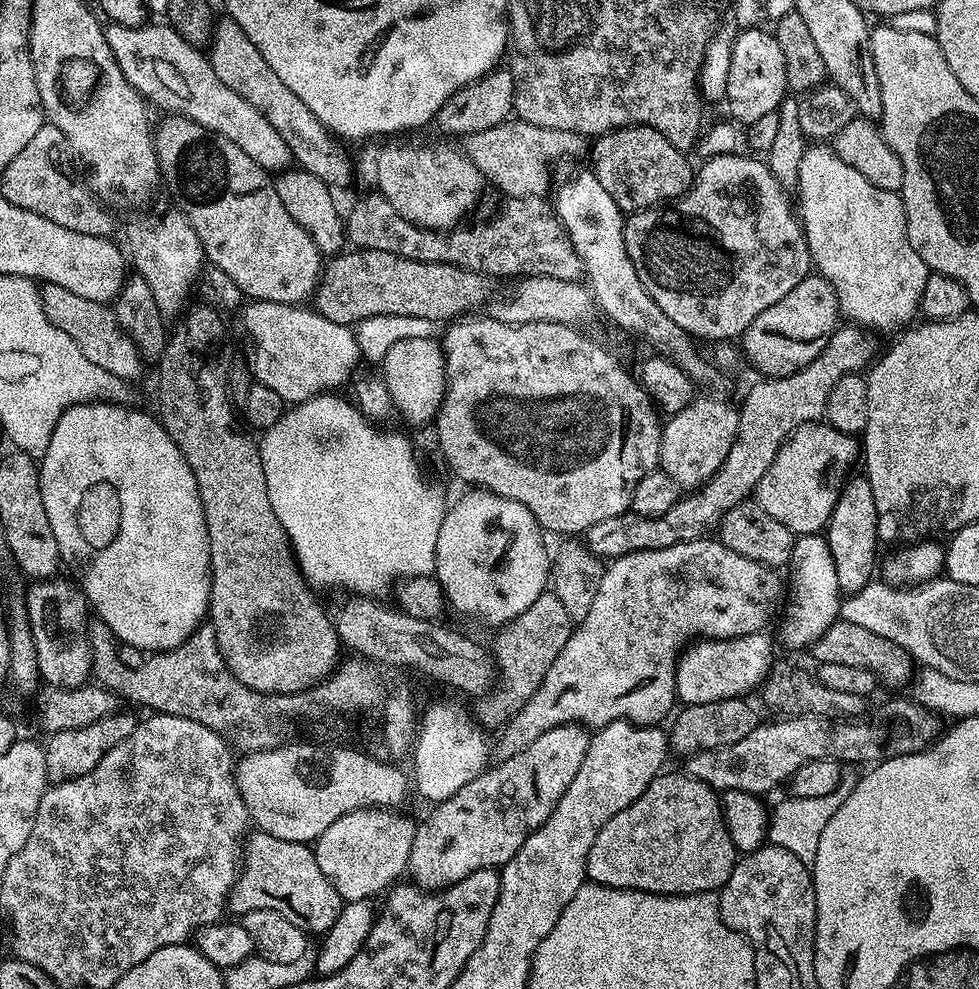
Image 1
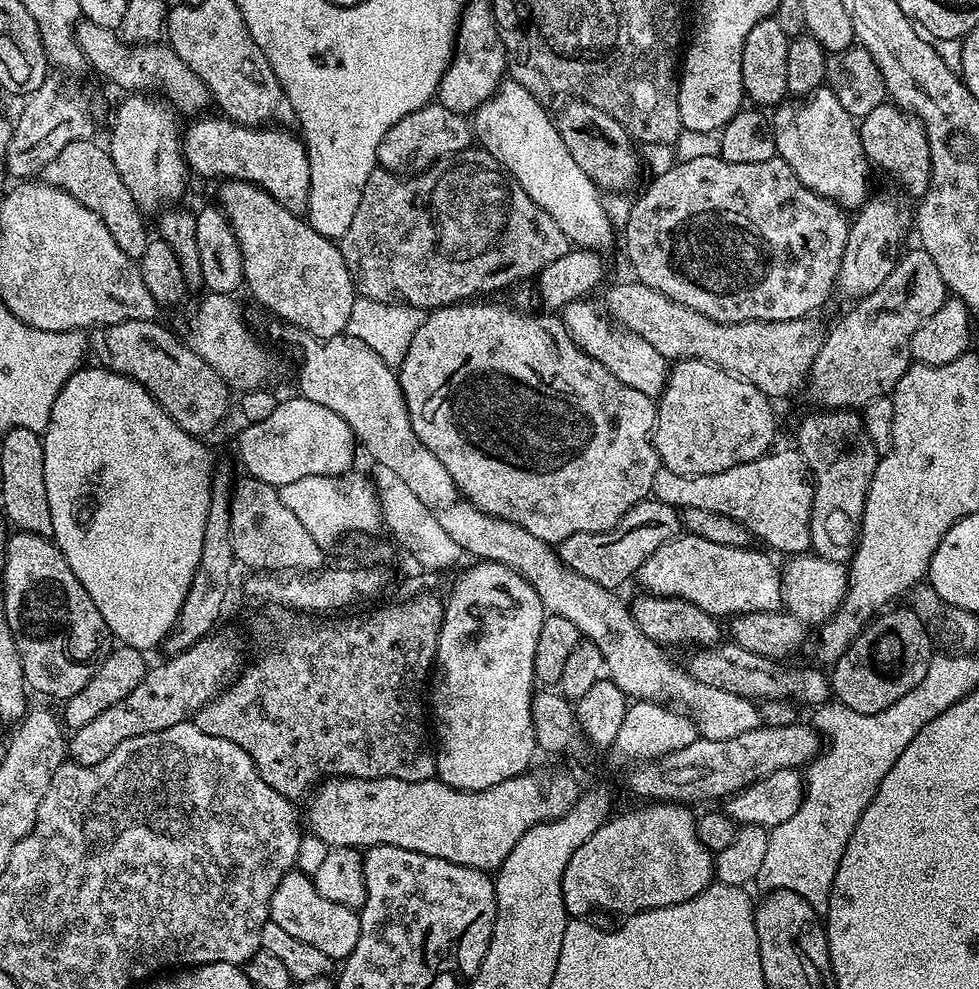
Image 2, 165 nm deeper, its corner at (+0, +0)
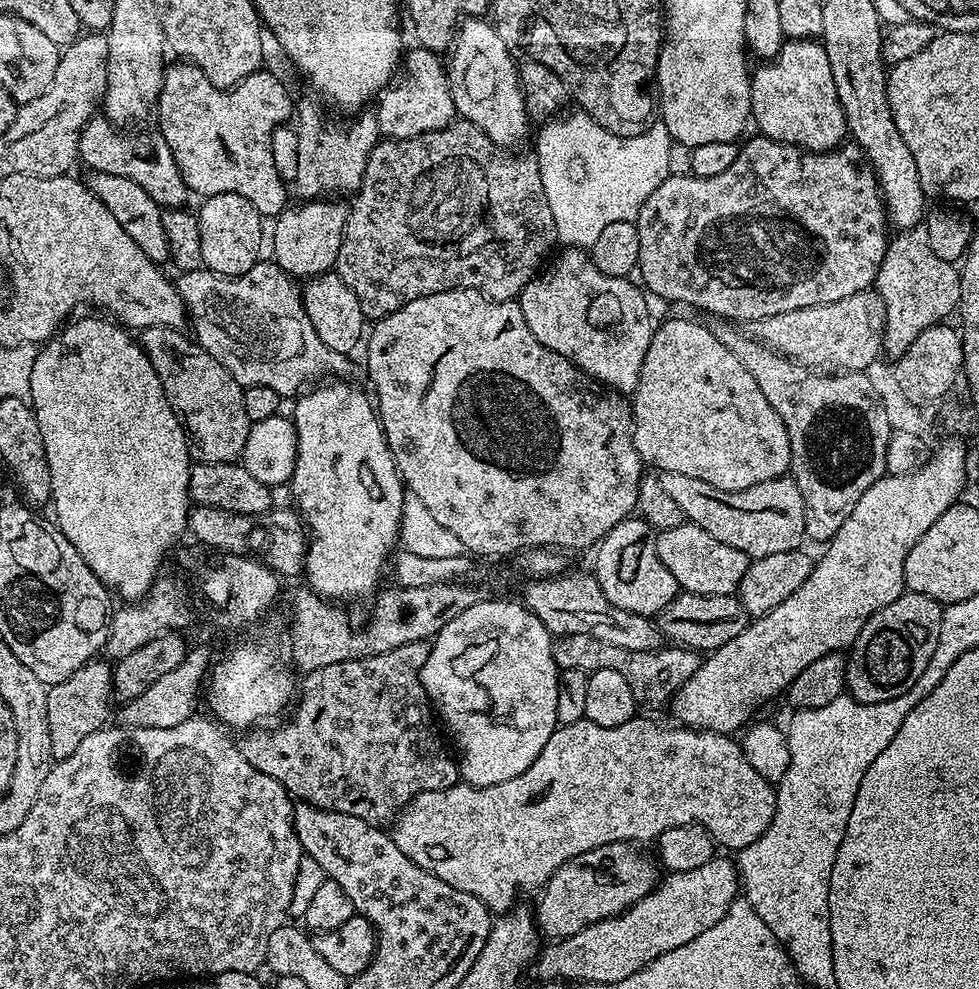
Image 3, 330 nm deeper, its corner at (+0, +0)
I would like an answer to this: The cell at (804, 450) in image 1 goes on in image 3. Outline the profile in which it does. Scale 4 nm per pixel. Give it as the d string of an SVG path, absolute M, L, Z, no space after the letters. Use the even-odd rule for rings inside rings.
M660 472L659 478L662 489L678 502L687 523L696 524L706 534L714 534L718 542L742 550L752 560L794 552L803 545L800 543L805 543L804 499L791 475L758 482L737 492L718 490L706 482L698 482L698 478L686 478L686 474Z

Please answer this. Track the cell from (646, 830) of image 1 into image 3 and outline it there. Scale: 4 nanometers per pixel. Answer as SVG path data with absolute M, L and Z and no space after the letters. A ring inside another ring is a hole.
M619 840L594 850L586 850L573 860L567 860L558 866L546 887L544 897L536 909L538 928L545 937L565 938L583 930L592 923L602 922L612 916L619 916L632 904L646 898L658 884L656 868L658 864L644 852L639 852L632 842Z

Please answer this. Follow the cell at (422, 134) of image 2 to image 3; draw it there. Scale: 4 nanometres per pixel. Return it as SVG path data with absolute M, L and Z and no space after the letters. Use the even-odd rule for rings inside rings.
M419 46L407 49L402 60L402 72L409 80L393 83L379 93L375 101L376 127L381 137L389 140L405 140L434 130L443 130L457 119L454 98L446 75L446 64L437 53Z

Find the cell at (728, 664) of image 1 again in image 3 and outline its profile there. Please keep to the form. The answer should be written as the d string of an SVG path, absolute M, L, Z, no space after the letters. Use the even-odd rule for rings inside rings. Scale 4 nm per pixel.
M629 518L618 522L618 526L610 529L603 540L599 541L595 552L594 575L598 586L602 586L602 594L606 594L606 598L610 598L610 602L614 602L614 606L621 610L656 618L682 591L674 574L670 574L662 558L658 558L654 529L643 518Z

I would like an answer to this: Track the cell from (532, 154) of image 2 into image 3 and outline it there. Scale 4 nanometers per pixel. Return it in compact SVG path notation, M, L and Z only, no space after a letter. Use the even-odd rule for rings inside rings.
M468 18L459 25L458 31L455 33L455 41L450 48L450 55L452 54L452 61L449 59L446 64L446 75L448 78L448 85L450 86L450 94L454 98L454 106L456 107L456 115L459 119L469 120L476 129L485 134L500 145L501 148L508 150L516 144L528 132L528 124L530 125L530 117L526 110L526 102L524 101L524 92L520 89L520 70L518 67L518 60L515 60L513 49L506 46L506 42L502 42L502 38L496 33L495 27L487 19L484 18Z

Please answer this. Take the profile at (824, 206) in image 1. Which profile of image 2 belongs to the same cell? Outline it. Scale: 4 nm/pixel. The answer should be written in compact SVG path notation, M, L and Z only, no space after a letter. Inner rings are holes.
M821 86L795 102L781 103L773 112L776 113L771 113L770 119L776 156L785 160L790 170L794 170L802 186L827 200L839 202L848 210L855 209L868 199L870 165L862 150L857 121L842 110L838 98L834 98L827 86Z

